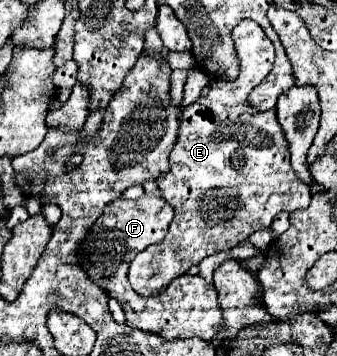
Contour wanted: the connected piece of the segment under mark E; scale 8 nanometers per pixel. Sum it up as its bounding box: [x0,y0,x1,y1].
[129,19,311,297]

